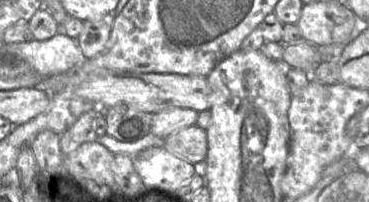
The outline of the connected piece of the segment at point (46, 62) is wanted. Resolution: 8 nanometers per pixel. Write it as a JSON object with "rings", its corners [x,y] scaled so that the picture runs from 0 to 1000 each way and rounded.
{"rings":[[[165,149],[136,193],[46,213],[49,262],[114,381],[192,347],[230,287],[203,188]]]}

